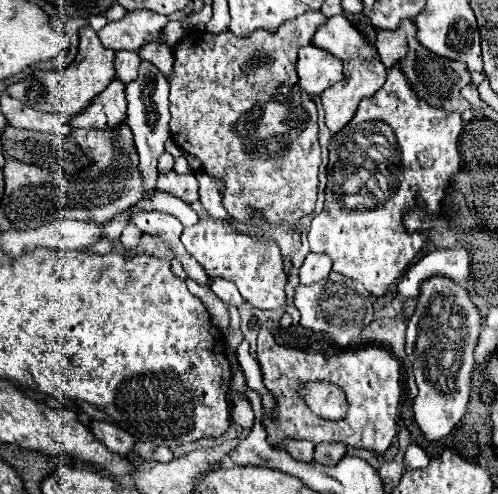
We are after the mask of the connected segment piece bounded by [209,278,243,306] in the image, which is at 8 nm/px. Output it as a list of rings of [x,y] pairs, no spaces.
[[[215,278],[215,280],[209,280],[209,286],[211,290],[223,298],[227,304],[243,304],[243,296],[239,294],[239,290],[235,288],[235,284],[231,284],[231,280],[223,280],[223,278]]]

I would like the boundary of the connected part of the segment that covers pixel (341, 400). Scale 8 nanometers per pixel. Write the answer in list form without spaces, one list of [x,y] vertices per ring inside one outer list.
[[[309,382],[301,394],[315,414],[329,420],[339,420],[345,416],[345,396],[339,386],[329,382]]]

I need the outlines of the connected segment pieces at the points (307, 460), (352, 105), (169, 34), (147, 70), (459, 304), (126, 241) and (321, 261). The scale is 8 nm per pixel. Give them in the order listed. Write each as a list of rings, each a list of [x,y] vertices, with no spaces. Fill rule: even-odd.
[[[285,440],[281,446],[281,450],[287,450],[297,462],[303,462],[303,464],[315,464],[315,458],[313,458],[313,444],[311,442],[297,442],[297,440]]]
[[[337,14],[337,16],[331,16],[325,20],[325,24],[321,24],[313,38],[311,38],[311,44],[313,46],[319,46],[327,52],[331,52],[333,56],[337,56],[341,62],[343,62],[343,68],[345,68],[345,78],[337,84],[333,84],[331,88],[327,88],[323,94],[321,94],[321,102],[323,102],[323,110],[325,110],[325,124],[329,128],[331,134],[339,132],[353,116],[355,116],[355,110],[359,106],[359,102],[363,98],[369,98],[373,96],[385,82],[385,76],[387,76],[387,68],[383,66],[383,62],[379,60],[379,54],[375,50],[375,46],[371,46],[349,22],[343,14]]]
[[[169,22],[167,24],[167,32],[165,32],[165,44],[167,46],[173,48],[179,40],[183,40],[183,36],[185,36],[185,32],[183,32],[183,28],[181,28],[179,22]]]
[[[141,62],[139,66],[139,78],[133,80],[131,84],[127,84],[127,102],[129,102],[129,108],[127,108],[127,126],[131,128],[133,132],[133,140],[135,140],[135,148],[137,148],[137,154],[139,154],[139,172],[143,176],[143,186],[145,186],[145,194],[143,198],[151,196],[151,192],[155,192],[155,184],[157,184],[157,158],[159,154],[165,152],[163,144],[165,140],[171,136],[169,134],[169,102],[167,102],[167,96],[169,96],[169,82],[167,78],[151,64],[151,62]]]
[[[435,276],[421,286],[415,316],[407,324],[407,356],[413,364],[419,394],[413,402],[415,422],[429,442],[451,434],[467,412],[471,394],[471,374],[475,366],[473,350],[481,332],[481,314],[467,290],[449,278]]]
[[[129,224],[125,230],[123,230],[123,234],[121,234],[121,244],[123,244],[123,248],[133,248],[133,246],[137,246],[137,242],[141,240],[141,236],[143,236],[143,232],[139,230],[139,228],[135,228],[133,224]]]
[[[307,254],[301,270],[299,270],[299,282],[301,284],[313,284],[323,278],[327,278],[331,272],[331,260],[323,254]]]

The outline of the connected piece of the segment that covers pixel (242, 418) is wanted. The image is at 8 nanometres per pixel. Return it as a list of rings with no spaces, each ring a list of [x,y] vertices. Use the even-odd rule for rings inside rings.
[[[231,392],[229,406],[231,406],[231,420],[235,426],[249,430],[255,424],[255,412],[251,408],[251,402],[243,398],[239,392]]]

